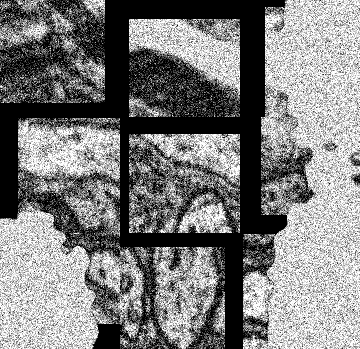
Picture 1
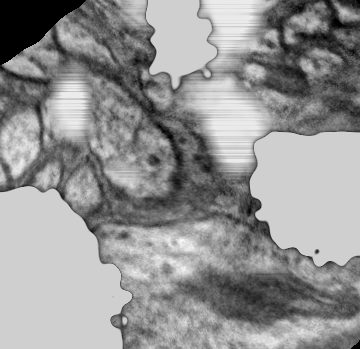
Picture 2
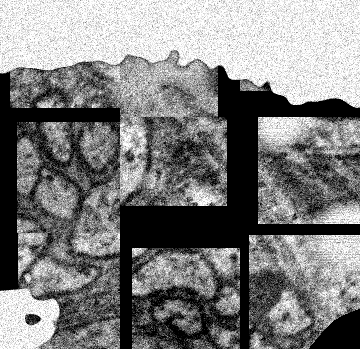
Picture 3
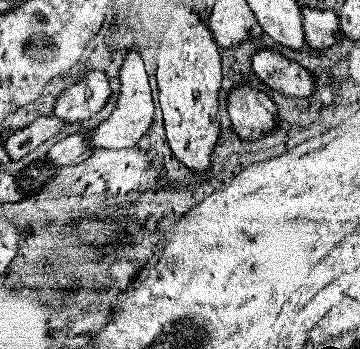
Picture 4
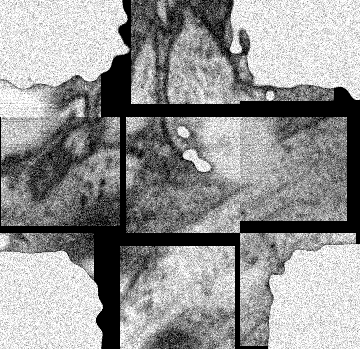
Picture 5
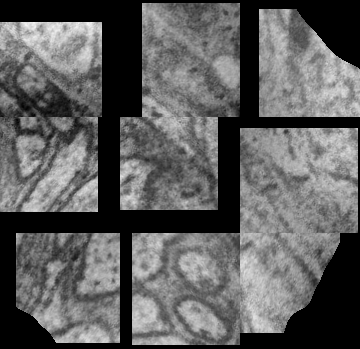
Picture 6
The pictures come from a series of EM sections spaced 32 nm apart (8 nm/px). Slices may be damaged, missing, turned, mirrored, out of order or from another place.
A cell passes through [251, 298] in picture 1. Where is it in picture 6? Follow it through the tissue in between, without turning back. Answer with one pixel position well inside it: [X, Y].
[141, 314]

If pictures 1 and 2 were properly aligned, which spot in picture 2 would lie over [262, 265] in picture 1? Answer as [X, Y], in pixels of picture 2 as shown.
[72, 154]

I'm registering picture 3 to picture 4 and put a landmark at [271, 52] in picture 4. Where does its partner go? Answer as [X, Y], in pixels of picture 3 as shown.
[48, 156]

